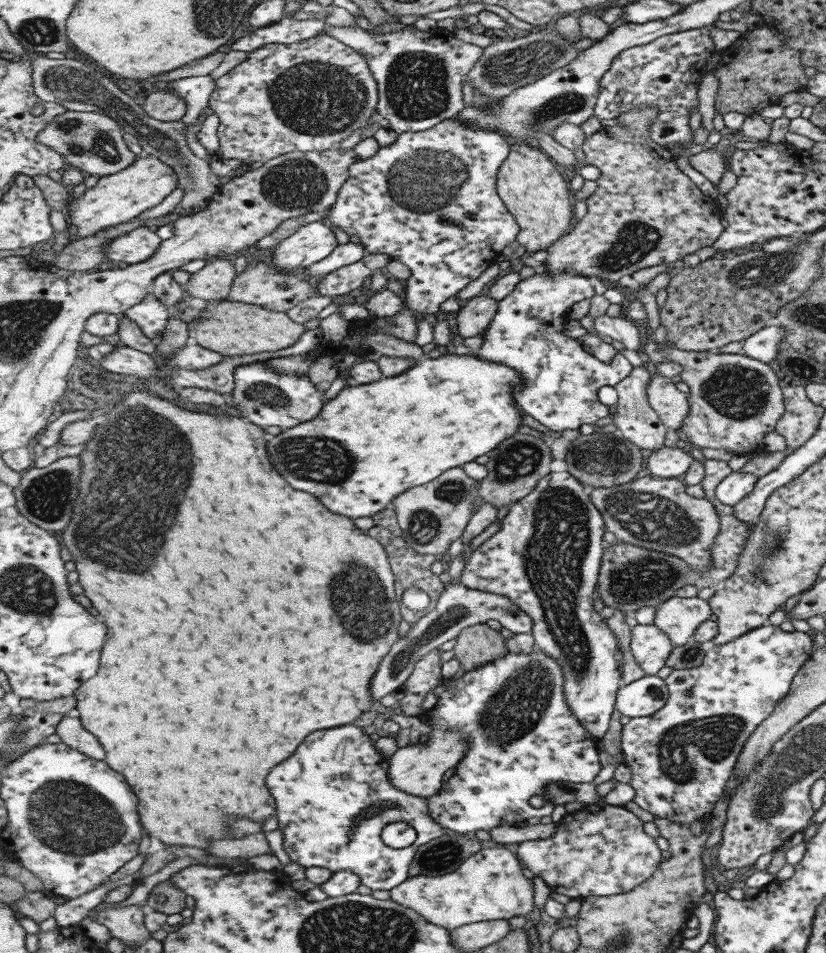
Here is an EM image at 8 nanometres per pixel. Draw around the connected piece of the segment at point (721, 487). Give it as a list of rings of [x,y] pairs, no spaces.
[[[731,472],[714,489],[715,498],[725,506],[733,507],[751,492],[758,478],[748,472]]]

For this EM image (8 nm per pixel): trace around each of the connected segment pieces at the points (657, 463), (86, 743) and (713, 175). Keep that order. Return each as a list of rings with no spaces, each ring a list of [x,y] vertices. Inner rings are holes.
[[[677,445],[654,450],[645,460],[645,468],[650,476],[658,479],[680,478],[688,469],[693,458],[687,453],[687,447]]]
[[[76,713],[63,717],[63,720],[58,724],[56,735],[61,742],[83,751],[91,758],[105,760],[105,748],[101,746],[101,741],[97,740],[97,736],[84,727]]]
[[[721,137],[712,148],[707,148],[699,152],[699,154],[691,155],[687,159],[689,166],[707,178],[714,187],[718,185],[721,175],[727,170],[729,142],[730,140],[727,137]]]

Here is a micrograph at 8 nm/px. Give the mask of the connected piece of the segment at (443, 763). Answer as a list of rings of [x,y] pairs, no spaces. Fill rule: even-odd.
[[[433,728],[432,737],[428,741],[418,745],[399,746],[394,752],[390,758],[390,781],[399,790],[413,796],[429,798],[439,795],[444,785],[443,772],[456,768],[466,755],[468,744],[468,736],[462,732]]]

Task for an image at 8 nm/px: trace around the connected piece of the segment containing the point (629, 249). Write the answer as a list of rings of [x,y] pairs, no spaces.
[[[637,105],[636,107],[627,110],[625,114],[617,116],[617,123],[615,126],[602,128],[601,135],[592,138],[587,138],[585,144],[583,144],[582,151],[586,156],[585,163],[592,165],[600,170],[600,177],[596,180],[599,183],[599,188],[594,192],[592,197],[586,200],[587,212],[586,215],[576,224],[575,229],[571,234],[563,236],[563,238],[554,245],[547,248],[547,255],[545,258],[545,271],[556,275],[560,272],[567,271],[591,277],[599,278],[601,280],[609,280],[615,282],[622,276],[629,276],[633,274],[639,268],[649,268],[649,266],[657,266],[659,264],[675,265],[680,262],[680,259],[686,254],[691,254],[703,248],[709,246],[713,241],[719,237],[719,234],[724,230],[724,223],[722,212],[718,209],[715,199],[704,195],[698,186],[687,176],[685,176],[674,164],[672,155],[669,149],[662,147],[658,142],[655,142],[649,134],[649,125],[657,119],[657,108],[647,108],[645,105]]]

